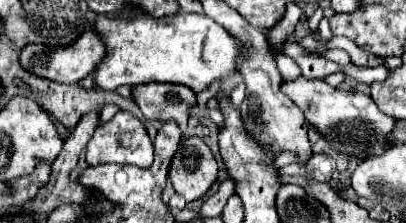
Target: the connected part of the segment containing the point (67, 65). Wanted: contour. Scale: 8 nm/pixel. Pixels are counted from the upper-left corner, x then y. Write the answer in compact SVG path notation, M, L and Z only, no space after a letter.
M86 31L86 35L80 35L78 43L74 43L74 47L52 47L52 49L48 49L48 47L30 45L30 47L24 47L20 51L20 63L26 71L30 71L38 77L46 77L46 79L56 81L56 83L78 83L86 75L94 73L100 59L104 59L104 57L106 57L106 47L104 47L104 41L100 39L100 35L96 31Z

